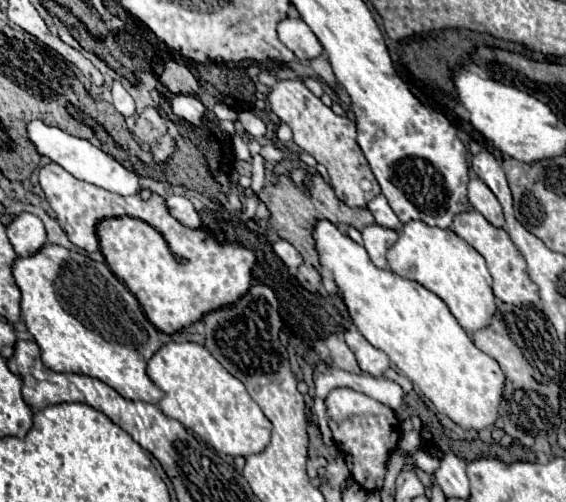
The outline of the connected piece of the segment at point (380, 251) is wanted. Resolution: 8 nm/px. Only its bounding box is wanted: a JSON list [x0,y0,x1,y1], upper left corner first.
[362,225,398,269]

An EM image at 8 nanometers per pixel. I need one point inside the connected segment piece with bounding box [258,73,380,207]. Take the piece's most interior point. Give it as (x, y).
(331, 139)

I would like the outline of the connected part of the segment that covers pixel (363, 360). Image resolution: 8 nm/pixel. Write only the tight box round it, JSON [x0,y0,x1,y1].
[344,329,390,377]

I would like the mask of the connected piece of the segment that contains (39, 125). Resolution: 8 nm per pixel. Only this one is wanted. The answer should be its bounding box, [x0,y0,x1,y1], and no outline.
[28,121,152,199]

